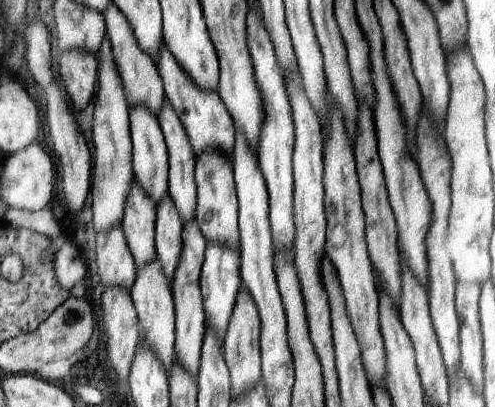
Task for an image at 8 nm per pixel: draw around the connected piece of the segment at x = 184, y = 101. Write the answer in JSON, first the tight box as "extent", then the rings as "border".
{"extent":[156,42,235,157],"border":[[[164,42],[160,45],[160,54],[156,66],[164,85],[164,97],[167,98],[181,118],[181,123],[192,143],[196,157],[203,150],[221,150],[232,157],[235,132],[233,118],[218,94],[218,90],[206,90],[199,87],[171,55]]]}

